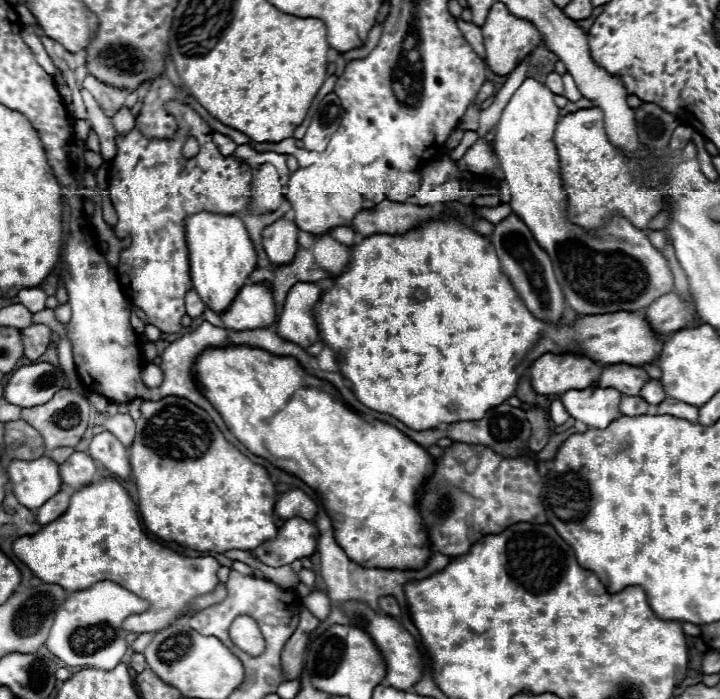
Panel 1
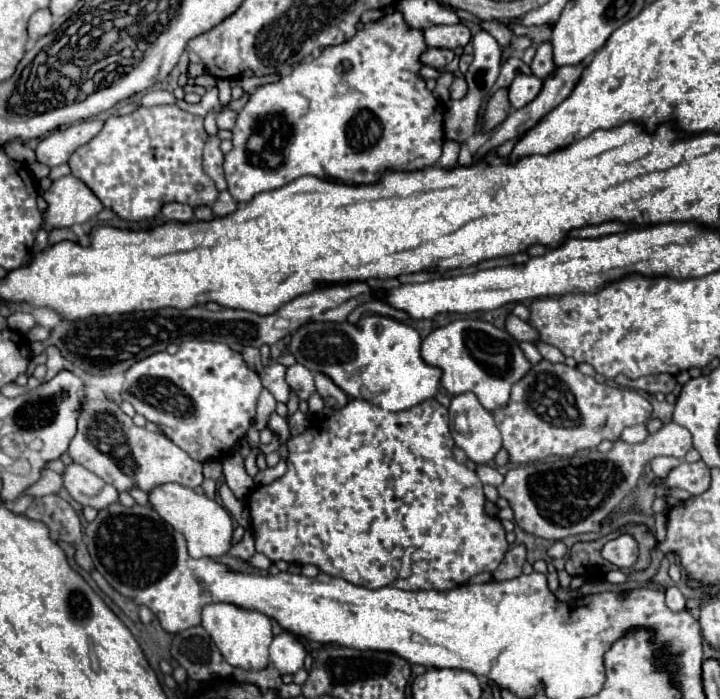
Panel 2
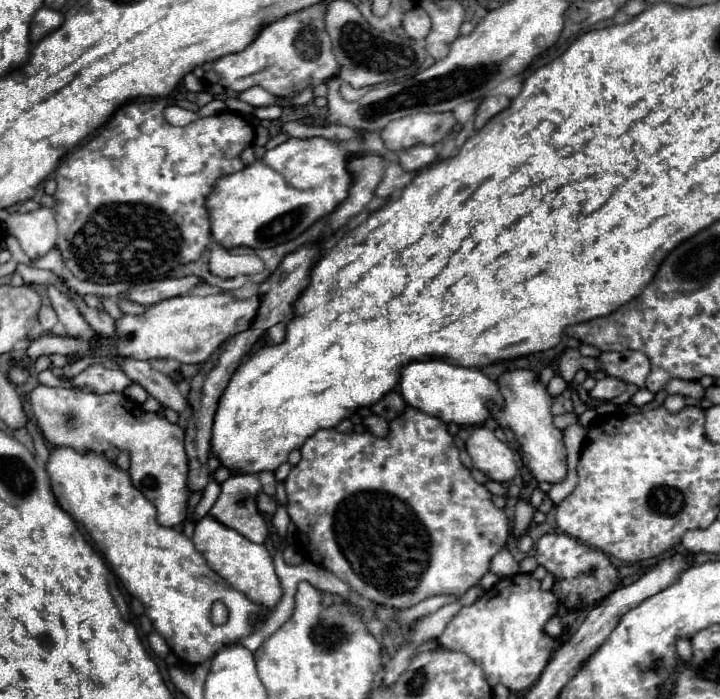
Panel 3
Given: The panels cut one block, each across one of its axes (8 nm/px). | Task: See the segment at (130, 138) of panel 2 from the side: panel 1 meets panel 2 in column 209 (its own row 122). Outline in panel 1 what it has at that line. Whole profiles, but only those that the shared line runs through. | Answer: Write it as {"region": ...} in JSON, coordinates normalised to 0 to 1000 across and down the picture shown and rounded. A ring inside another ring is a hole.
{"region":[[[231,146],[228,155],[244,169],[247,186],[244,195],[236,200],[203,197],[189,177],[181,189],[161,195],[161,223],[153,229],[153,255],[150,255],[150,278],[156,295],[164,306],[161,323],[156,323],[161,340],[181,343],[181,352],[167,361],[165,376],[161,383],[167,412],[181,435],[194,441],[211,466],[217,466],[228,478],[250,478],[253,472],[253,452],[256,443],[256,423],[267,415],[264,401],[264,372],[261,372],[261,352],[258,352],[258,326],[256,315],[272,303],[294,303],[294,306],[336,306],[347,292],[347,272],[350,272],[350,240],[336,235],[328,223],[308,223],[294,203],[292,180],[264,155],[247,146]],[[267,192],[275,206],[278,217],[269,226],[256,226],[253,209],[258,195]]]}

